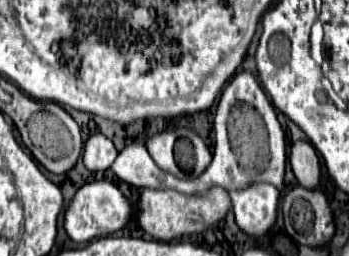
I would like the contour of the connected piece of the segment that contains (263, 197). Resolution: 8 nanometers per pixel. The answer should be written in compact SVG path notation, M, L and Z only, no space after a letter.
M254 184L240 192L230 192L232 212L238 228L252 236L262 238L272 232L278 218L280 192L270 184Z

